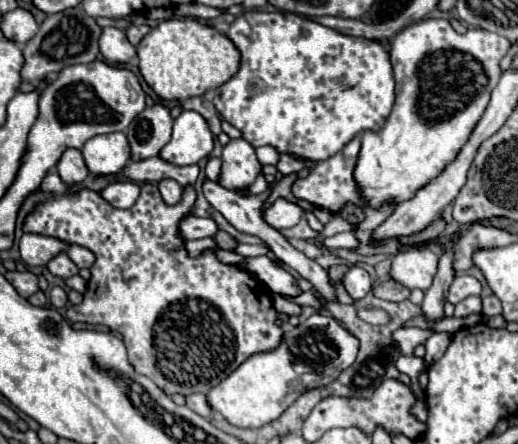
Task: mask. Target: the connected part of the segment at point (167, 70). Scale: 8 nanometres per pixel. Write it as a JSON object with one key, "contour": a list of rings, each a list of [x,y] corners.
{"contour":[[[190,18],[160,22],[148,36],[144,36],[144,40],[140,40],[136,50],[142,78],[164,102],[182,102],[186,98],[202,96],[204,92],[228,82],[240,66],[240,52],[236,52],[226,36]]]}

